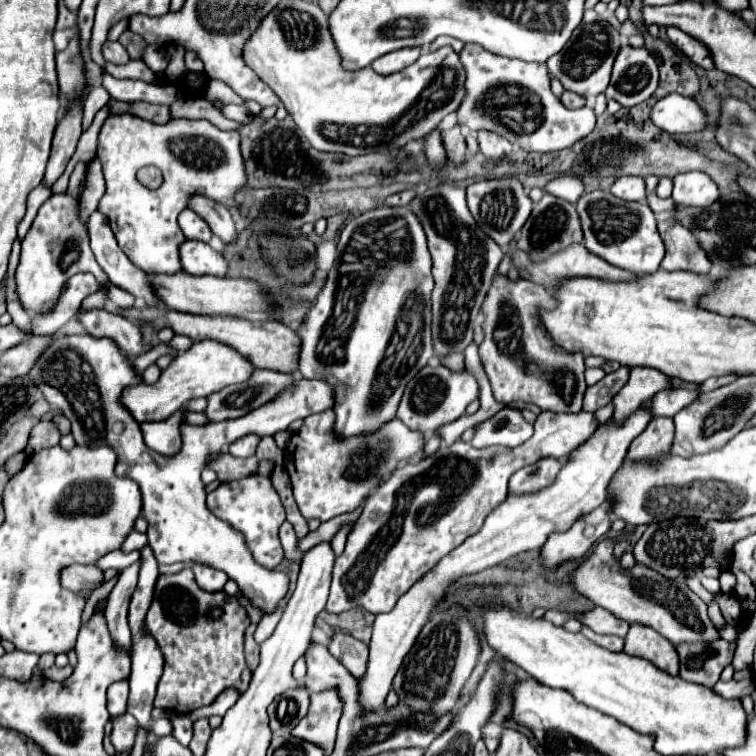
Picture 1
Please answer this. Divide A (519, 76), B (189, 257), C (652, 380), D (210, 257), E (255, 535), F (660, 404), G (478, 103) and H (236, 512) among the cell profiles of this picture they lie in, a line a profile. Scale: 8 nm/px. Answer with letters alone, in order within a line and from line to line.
A G
B D
C
E H
F

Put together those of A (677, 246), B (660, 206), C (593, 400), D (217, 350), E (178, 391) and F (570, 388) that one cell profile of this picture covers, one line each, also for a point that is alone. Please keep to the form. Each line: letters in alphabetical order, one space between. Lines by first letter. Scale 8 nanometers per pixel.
A
B
C
D E
F

